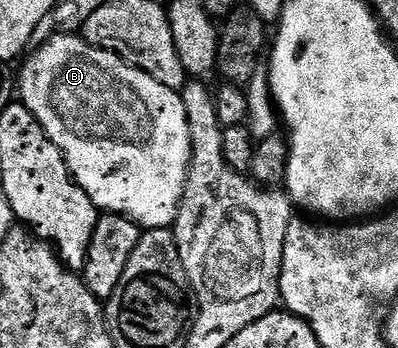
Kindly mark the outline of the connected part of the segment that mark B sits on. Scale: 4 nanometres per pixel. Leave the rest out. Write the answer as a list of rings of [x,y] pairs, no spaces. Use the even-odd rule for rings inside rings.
[[[54,35],[32,53],[33,57],[26,56],[25,66],[19,69],[20,104],[35,115],[51,143],[59,147],[79,188],[98,210],[126,217],[142,230],[170,228],[184,199],[192,161],[191,132],[180,92],[163,87],[118,53],[88,45],[81,35]]]

